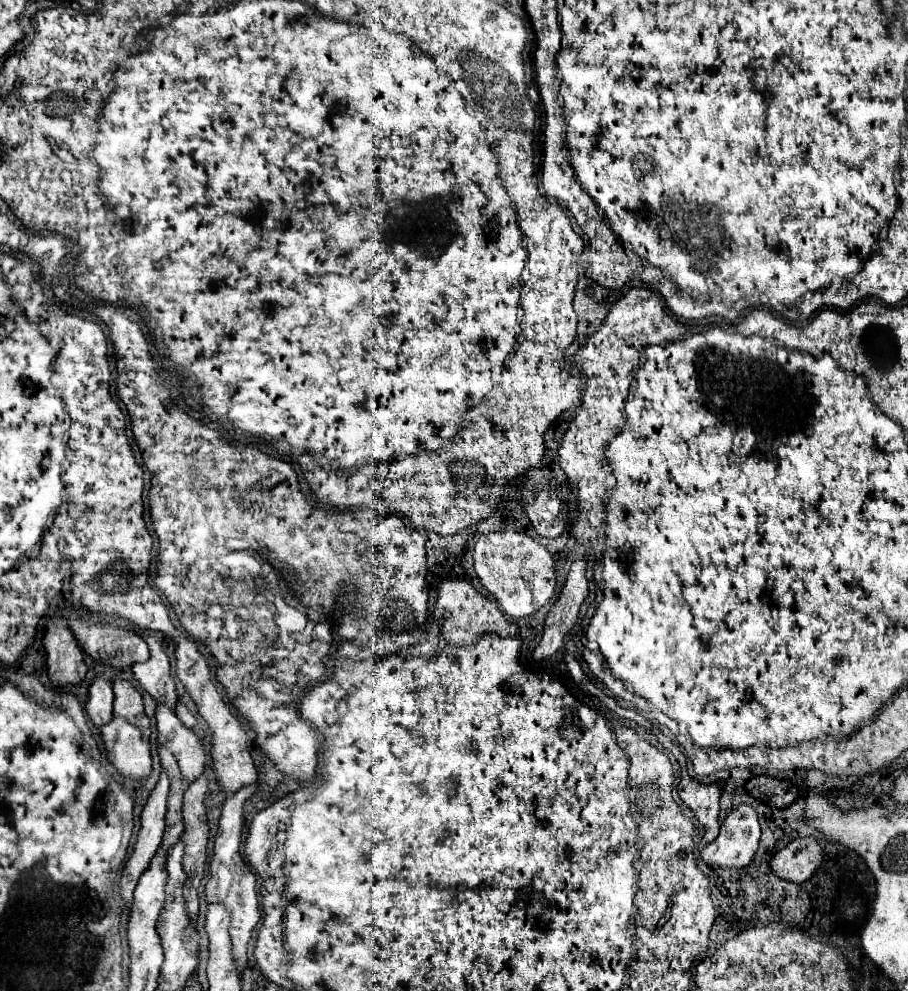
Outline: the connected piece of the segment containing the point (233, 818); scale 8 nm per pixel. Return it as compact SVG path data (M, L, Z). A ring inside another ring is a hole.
M256 785L242 787L238 793L230 795L224 803L222 817L218 823L218 833L214 837L214 857L210 861L210 879L206 883L206 903L222 903L230 911L230 937L232 937L232 957L236 961L238 973L246 969L246 945L252 937L252 929L260 919L258 911L258 891L256 891L256 875L252 873L250 865L246 863L240 851L240 837L242 837L242 805L244 801L256 791Z

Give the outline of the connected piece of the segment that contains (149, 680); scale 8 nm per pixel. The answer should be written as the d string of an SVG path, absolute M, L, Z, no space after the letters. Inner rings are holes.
M144 637L150 647L150 659L146 663L136 663L132 667L136 681L140 687L152 695L156 703L162 703L174 711L176 707L176 691L174 681L170 677L170 661L162 649L162 645L154 637Z

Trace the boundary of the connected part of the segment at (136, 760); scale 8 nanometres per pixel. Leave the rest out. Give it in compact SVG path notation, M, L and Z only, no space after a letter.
M114 717L102 729L108 761L130 781L144 781L152 771L150 747L134 725Z

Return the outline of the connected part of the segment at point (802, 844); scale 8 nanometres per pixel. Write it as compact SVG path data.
M800 837L772 857L770 871L780 879L804 883L806 879L812 877L820 861L822 861L822 847L818 845L818 841L812 837Z

